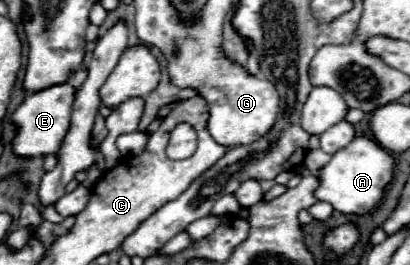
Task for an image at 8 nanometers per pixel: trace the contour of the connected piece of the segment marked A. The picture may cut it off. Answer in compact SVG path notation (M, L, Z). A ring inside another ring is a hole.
M356 137L348 147L334 153L330 163L320 171L320 185L316 189L316 199L330 203L340 213L364 215L370 213L382 199L386 185L394 173L392 155L368 137Z

